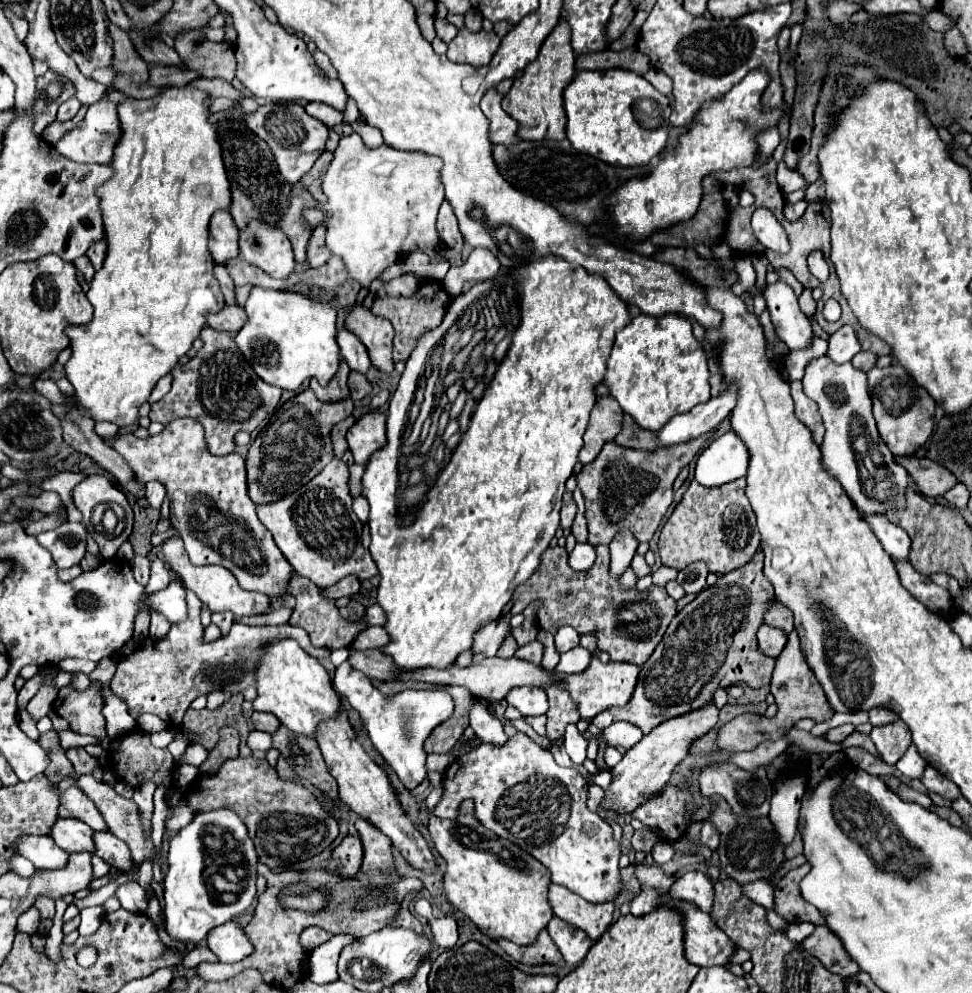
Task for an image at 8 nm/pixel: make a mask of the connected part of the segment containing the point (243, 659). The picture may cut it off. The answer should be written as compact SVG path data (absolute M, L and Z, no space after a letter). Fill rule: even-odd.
M186 589L186 607L188 607L188 619L184 623L172 625L164 639L146 637L136 651L132 651L128 657L124 657L118 663L118 671L110 681L110 689L116 697L126 701L128 713L132 717L138 717L142 713L154 713L160 719L164 719L170 729L180 727L186 709L198 697L194 691L198 687L196 685L198 677L186 677L184 671L178 673L178 669L216 669L216 685L214 685L216 689L220 687L220 691L228 695L242 693L250 685L256 685L260 651L268 643L274 643L276 639L302 639L302 647L308 655L316 659L330 657L330 649L316 649L306 639L306 633L300 627L292 627L292 625L248 627L242 623L234 623L228 635L212 643L206 643L204 627L200 623L200 601L190 589Z

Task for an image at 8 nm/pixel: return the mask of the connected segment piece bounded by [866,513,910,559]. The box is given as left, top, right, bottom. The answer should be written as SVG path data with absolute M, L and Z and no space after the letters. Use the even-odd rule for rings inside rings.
M880 513L868 515L866 523L870 525L870 529L874 531L874 535L878 537L878 541L882 543L882 547L892 559L908 559L910 537L902 527L894 525L886 515Z

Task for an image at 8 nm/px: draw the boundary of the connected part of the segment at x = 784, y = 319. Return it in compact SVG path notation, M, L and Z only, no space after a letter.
M784 281L770 283L762 289L762 297L766 299L774 331L788 345L788 349L810 347L814 335L810 319L800 311L792 287Z

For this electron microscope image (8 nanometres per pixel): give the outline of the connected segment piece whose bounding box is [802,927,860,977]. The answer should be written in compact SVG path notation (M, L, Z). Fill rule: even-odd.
M816 927L814 933L802 941L802 947L818 957L824 967L836 975L852 977L860 973L860 967L852 957L844 951L844 945L838 935L834 935L828 927Z

